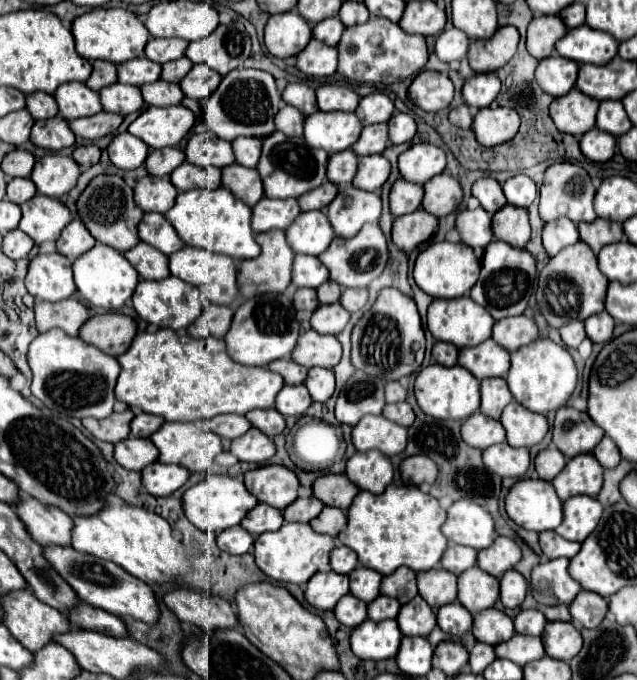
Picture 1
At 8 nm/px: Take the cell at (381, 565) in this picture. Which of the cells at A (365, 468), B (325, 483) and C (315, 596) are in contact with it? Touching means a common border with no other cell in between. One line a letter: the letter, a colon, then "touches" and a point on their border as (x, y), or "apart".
A: touches (373, 492)
B: touches (352, 501)
C: apart

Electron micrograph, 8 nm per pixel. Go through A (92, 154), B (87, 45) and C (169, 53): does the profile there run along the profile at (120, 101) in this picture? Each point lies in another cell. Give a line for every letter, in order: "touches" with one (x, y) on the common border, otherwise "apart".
A: apart
B: apart
C: apart

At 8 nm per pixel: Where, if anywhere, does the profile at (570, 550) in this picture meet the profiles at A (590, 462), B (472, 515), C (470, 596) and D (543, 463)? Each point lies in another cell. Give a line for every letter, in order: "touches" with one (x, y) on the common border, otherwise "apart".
A: apart
B: apart
C: apart
D: apart

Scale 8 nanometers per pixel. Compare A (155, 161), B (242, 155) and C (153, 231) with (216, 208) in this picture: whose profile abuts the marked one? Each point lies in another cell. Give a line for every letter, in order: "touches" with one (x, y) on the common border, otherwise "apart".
A: apart
B: apart
C: touches (174, 229)

